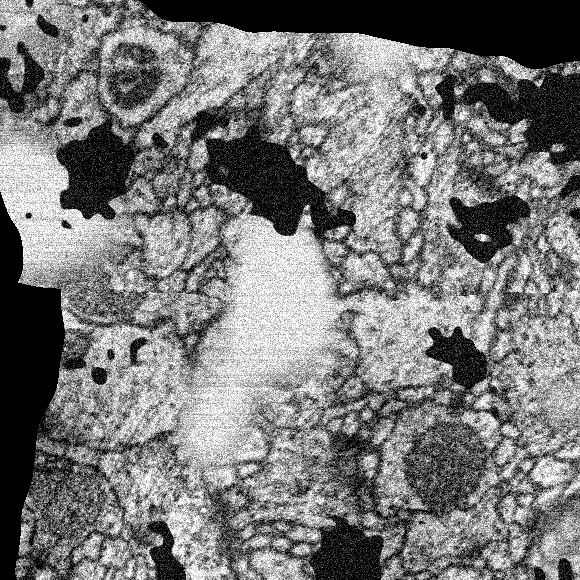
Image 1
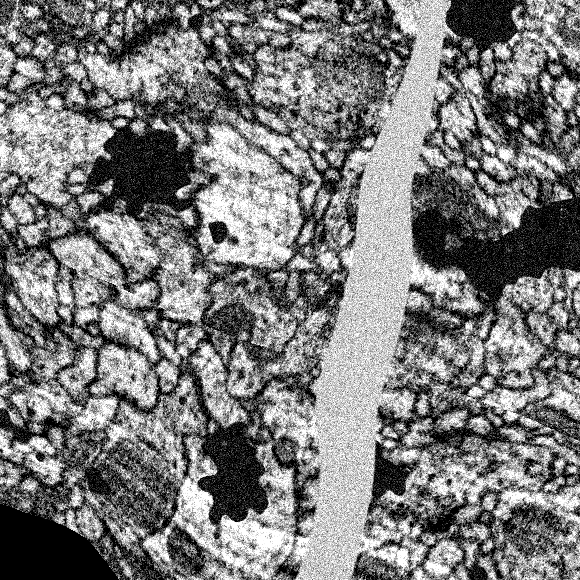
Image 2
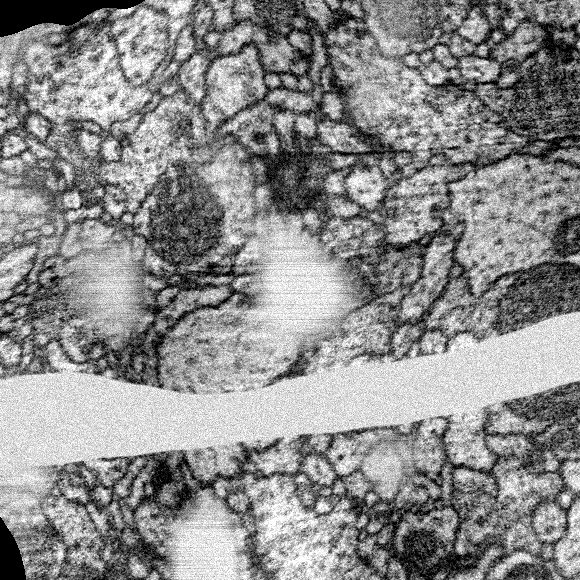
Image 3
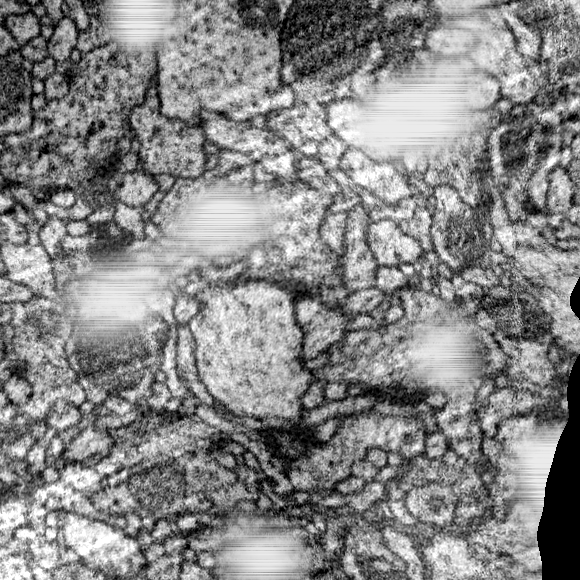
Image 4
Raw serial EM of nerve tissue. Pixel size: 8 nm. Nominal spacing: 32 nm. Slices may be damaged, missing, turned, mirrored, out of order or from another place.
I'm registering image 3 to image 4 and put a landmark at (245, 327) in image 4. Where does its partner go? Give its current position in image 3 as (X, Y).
(249, 345)

